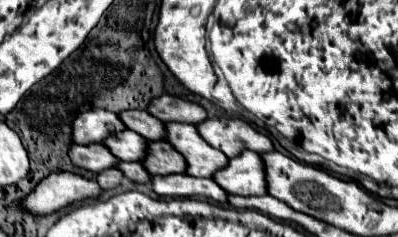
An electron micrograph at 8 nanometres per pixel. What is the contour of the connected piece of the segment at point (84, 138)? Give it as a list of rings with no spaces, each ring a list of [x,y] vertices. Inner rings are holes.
[[[89,110],[75,118],[73,122],[73,140],[75,144],[93,144],[103,142],[115,132],[123,132],[127,126],[119,122],[119,114],[107,110]]]

